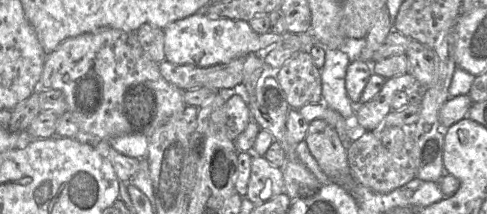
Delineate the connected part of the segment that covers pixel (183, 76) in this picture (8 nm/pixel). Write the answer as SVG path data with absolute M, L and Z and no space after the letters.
M245 56L230 62L210 67L197 67L187 64L172 64L166 60L159 63L163 78L182 91L209 88L233 89L237 92L243 80Z

